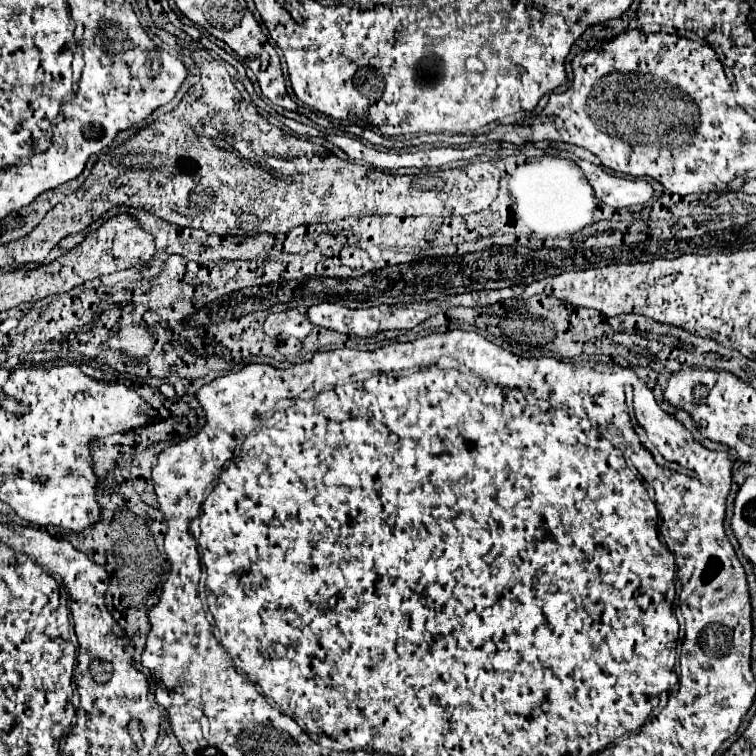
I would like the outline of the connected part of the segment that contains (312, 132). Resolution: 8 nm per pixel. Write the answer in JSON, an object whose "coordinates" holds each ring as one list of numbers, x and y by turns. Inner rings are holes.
{"coordinates":[[279,115,278,117,280,122,284,123,288,128,290,128,294,133,298,135,308,135,310,137,322,136,322,133,320,131,317,131,315,128,304,125,295,120,286,118,282,115]]}

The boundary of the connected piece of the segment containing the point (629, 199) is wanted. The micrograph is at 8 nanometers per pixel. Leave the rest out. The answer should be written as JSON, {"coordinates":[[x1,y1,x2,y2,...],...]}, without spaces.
{"coordinates":[[567,151,561,155,567,159,573,159,581,167,583,175,587,177,589,185,595,191,595,197,601,199,605,205,631,207,637,203,647,203,653,197,653,187,645,179,637,179,637,181,635,179,623,179,623,177,611,175,611,173,603,171,601,167,597,167,589,161,583,161,583,159,567,153]]}

